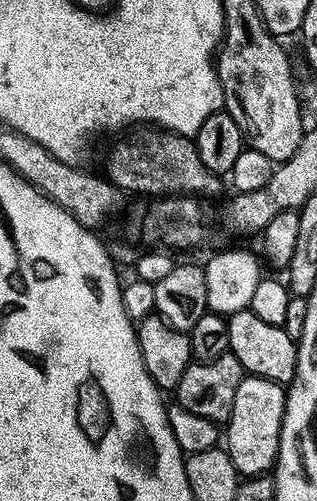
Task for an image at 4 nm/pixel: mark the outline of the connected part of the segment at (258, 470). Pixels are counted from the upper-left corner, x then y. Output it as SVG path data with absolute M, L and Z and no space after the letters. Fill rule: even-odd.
M246 376L239 385L231 419L226 424L224 444L241 477L261 477L269 473L279 461L286 402L287 391L277 382Z

